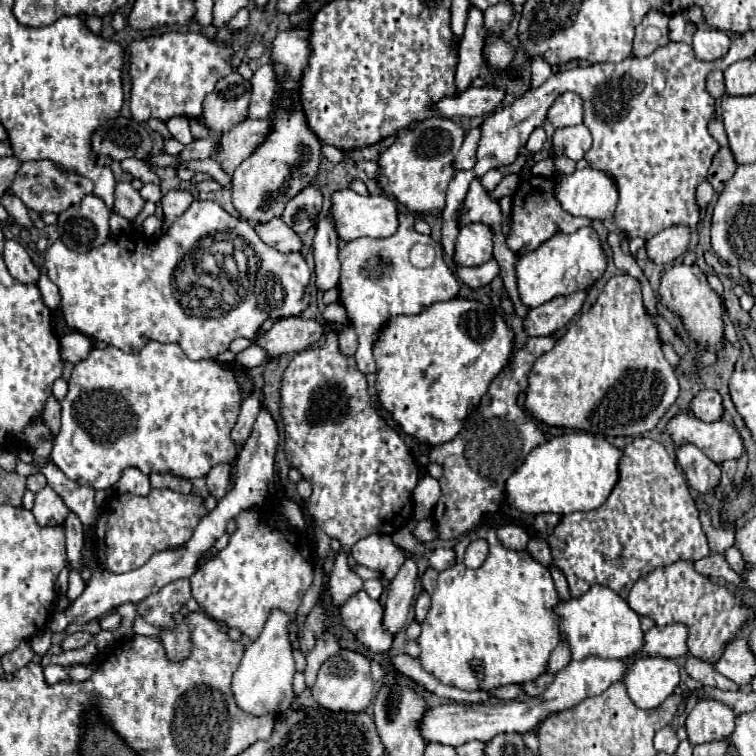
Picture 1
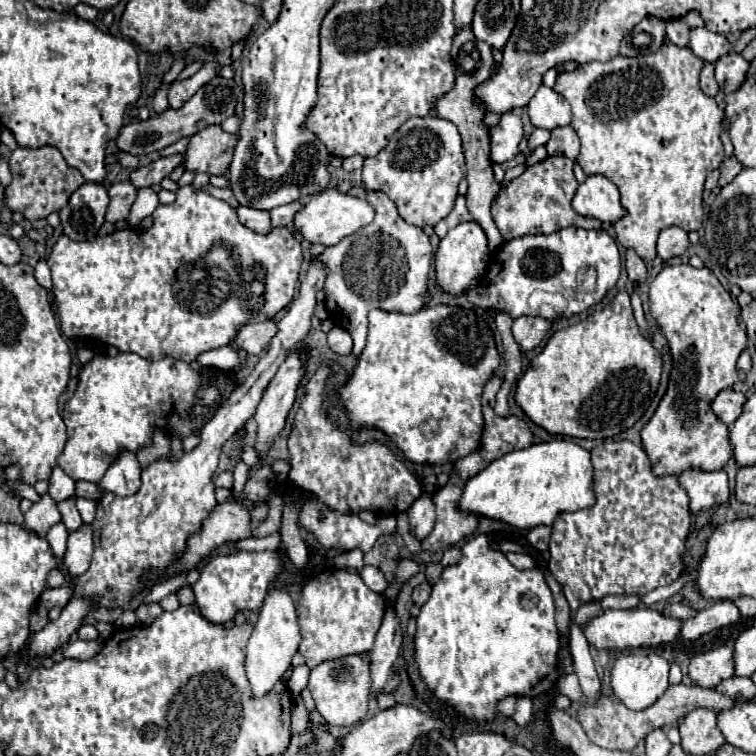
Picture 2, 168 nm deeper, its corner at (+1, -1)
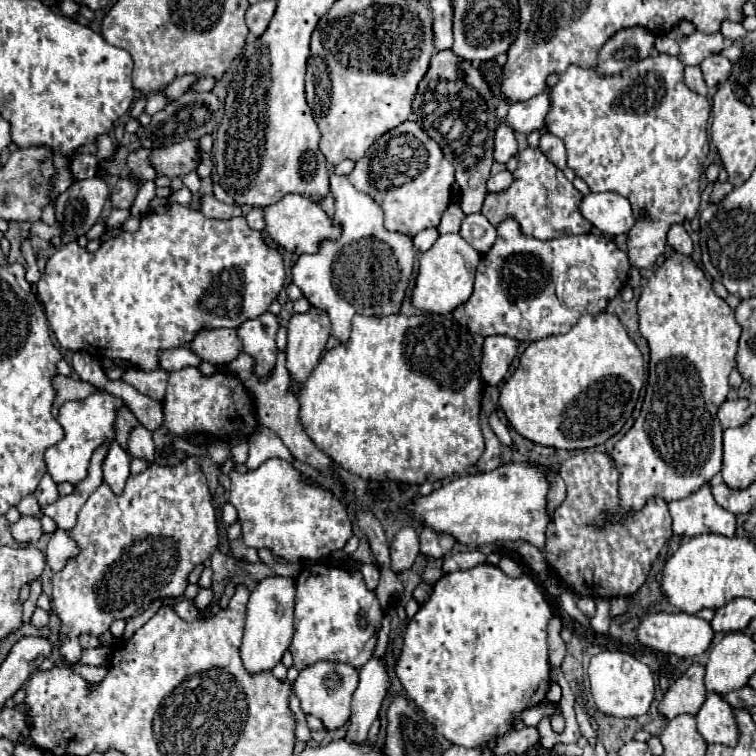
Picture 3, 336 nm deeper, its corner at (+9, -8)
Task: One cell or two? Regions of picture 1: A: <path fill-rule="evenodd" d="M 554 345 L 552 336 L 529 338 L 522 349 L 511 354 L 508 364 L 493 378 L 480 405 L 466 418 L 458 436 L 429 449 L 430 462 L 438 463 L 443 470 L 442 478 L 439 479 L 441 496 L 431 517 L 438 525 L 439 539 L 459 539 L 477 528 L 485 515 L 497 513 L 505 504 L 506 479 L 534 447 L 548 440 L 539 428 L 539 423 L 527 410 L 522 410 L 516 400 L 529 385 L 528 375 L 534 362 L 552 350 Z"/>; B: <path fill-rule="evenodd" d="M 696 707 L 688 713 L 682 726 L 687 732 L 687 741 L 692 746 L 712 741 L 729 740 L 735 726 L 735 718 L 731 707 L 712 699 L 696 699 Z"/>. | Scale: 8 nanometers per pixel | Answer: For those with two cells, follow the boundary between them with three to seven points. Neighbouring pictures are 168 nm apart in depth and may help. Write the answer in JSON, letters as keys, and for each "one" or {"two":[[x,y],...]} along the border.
{"A":"one","B":"one"}

